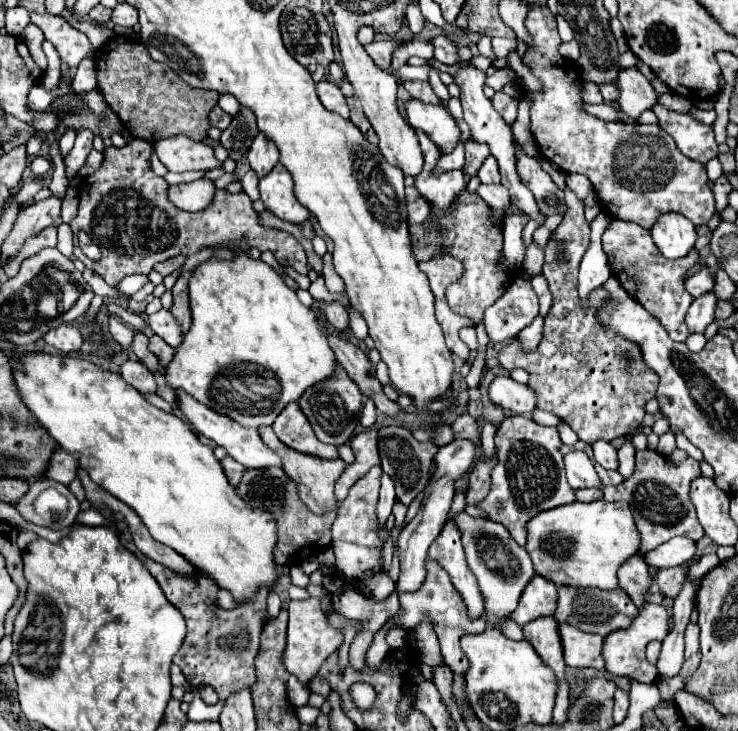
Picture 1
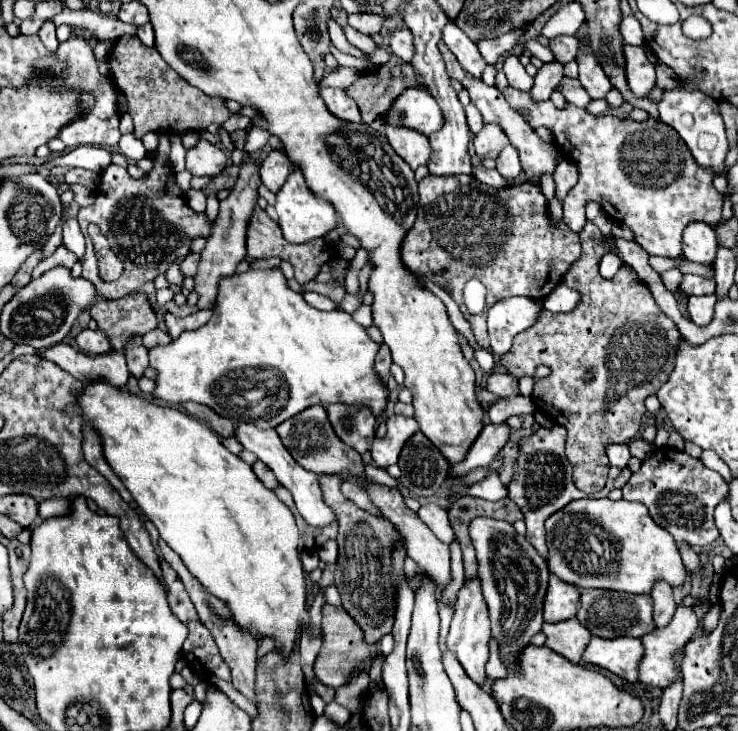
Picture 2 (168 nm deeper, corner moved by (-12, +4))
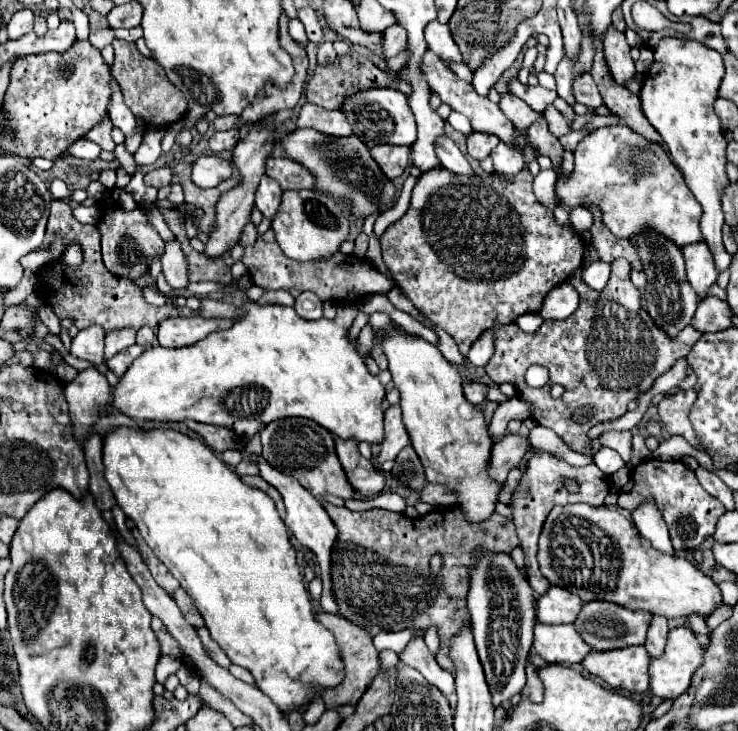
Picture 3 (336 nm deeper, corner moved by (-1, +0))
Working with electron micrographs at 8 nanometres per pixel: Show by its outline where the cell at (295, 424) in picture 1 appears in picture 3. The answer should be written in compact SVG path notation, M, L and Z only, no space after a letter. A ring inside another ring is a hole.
M283 418L267 424L261 430L263 454L269 464L279 468L281 472L297 478L315 498L323 498L325 494L335 494L343 500L355 498L355 488L349 484L345 470L335 454L333 434L325 430L321 424L309 418Z

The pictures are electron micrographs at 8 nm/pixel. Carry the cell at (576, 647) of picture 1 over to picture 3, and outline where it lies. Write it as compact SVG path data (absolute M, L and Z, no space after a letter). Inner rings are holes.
M627 646L607 652L589 652L583 658L583 668L593 676L603 678L611 688L629 692L645 692L649 684L649 654L643 646Z

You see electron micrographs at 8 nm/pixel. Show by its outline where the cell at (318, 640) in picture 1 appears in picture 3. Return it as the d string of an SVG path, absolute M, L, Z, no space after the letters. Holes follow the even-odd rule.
M319 612L319 614L315 614L315 620L317 620L319 624L323 624L327 630L333 632L335 642L337 642L337 646L339 646L339 656L341 656L343 666L345 666L345 668L343 668L343 672L345 672L343 682L337 684L337 686L333 686L333 688L321 688L321 690L319 690L319 696L323 698L323 702L325 702L325 706L327 706L329 710L335 710L337 706L343 706L343 704L353 704L353 706L355 706L355 704L359 702L359 698L363 696L363 692L367 690L367 686L373 682L373 678L375 678L377 672L379 672L379 660L377 660L377 654L379 654L379 652L375 650L369 632L365 632L363 628L357 628L355 624L351 624L351 622L345 620L343 616Z

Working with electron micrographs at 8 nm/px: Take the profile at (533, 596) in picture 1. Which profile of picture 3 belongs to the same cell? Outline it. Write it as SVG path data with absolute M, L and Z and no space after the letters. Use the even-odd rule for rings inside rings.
M549 586L545 594L537 598L537 620L541 624L569 624L577 618L583 600L569 590Z

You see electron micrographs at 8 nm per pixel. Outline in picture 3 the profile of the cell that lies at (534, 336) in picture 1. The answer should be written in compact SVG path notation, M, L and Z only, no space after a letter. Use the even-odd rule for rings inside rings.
M563 282L545 296L539 314L543 316L543 320L565 320L577 310L577 306L579 306L579 294L571 284Z

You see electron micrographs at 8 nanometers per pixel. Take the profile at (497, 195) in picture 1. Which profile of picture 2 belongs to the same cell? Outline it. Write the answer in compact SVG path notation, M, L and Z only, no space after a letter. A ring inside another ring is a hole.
M482 164L474 166L474 172L472 172L482 184L488 184L492 188L506 188L506 180L498 174L498 170L486 170Z

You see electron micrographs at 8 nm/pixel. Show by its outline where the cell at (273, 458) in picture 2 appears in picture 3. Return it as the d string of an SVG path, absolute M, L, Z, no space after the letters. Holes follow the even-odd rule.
M255 454L253 456L257 468L259 468L259 474L263 480L267 480L271 486L275 486L279 490L279 494L283 496L283 502L285 502L285 510L287 510L287 516L285 516L285 524L291 528L293 536L297 538L297 542L305 548L309 548L315 556L317 556L317 562L321 566L321 580L323 580L323 594L321 594L320 605L325 612L337 612L337 604L331 596L331 588L329 588L329 552L333 548L333 540L337 538L337 528L335 524L331 522L331 518L327 516L325 508L321 506L321 502L307 490L299 484L299 480L295 480L293 476L287 476L283 472L279 472L277 468L273 468L265 458L263 454Z

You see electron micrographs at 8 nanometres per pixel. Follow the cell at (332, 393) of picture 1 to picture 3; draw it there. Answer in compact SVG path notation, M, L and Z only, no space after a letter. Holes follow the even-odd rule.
M335 436L335 448L337 448L337 456L341 460L341 466L345 466L347 478L351 482L351 486L365 494L377 494L383 490L385 486L385 476L383 472L379 472L377 466L371 464L371 460L363 458L359 448L357 448L357 440L341 440Z

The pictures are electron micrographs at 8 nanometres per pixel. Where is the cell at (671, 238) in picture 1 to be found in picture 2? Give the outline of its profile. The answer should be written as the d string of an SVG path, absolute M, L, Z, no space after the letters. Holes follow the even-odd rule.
M692 222L684 230L684 240L682 240L682 254L704 266L712 266L716 258L718 242L716 242L716 232L704 222Z

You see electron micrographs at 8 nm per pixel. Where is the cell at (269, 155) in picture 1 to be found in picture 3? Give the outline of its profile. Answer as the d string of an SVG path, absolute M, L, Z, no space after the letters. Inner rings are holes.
M263 174L261 176L261 182L259 182L259 188L255 192L255 206L263 212L263 216L267 216L269 220L275 216L277 208L279 208L279 202L281 202L281 186L275 178Z

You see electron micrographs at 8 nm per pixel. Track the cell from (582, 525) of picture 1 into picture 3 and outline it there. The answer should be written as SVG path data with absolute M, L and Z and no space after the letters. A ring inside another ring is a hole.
M573 504L573 506L553 508L553 512L549 512L543 524L537 560L539 560L541 574L551 584L561 586L581 596L583 602L607 600L607 602L617 602L629 610L645 610L649 614L663 614L665 618L681 618L693 612L707 618L721 604L721 592L717 584L711 580L711 576L701 572L693 562L689 562L683 556L667 556L655 550L651 542L639 534L631 518L631 512L619 506L595 508L589 504Z

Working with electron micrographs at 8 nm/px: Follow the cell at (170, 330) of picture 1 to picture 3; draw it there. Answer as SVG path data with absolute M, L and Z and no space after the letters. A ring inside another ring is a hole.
M201 316L195 318L167 318L157 328L157 340L165 348L181 348L195 344L215 330L225 330L231 326L231 320L205 320Z

